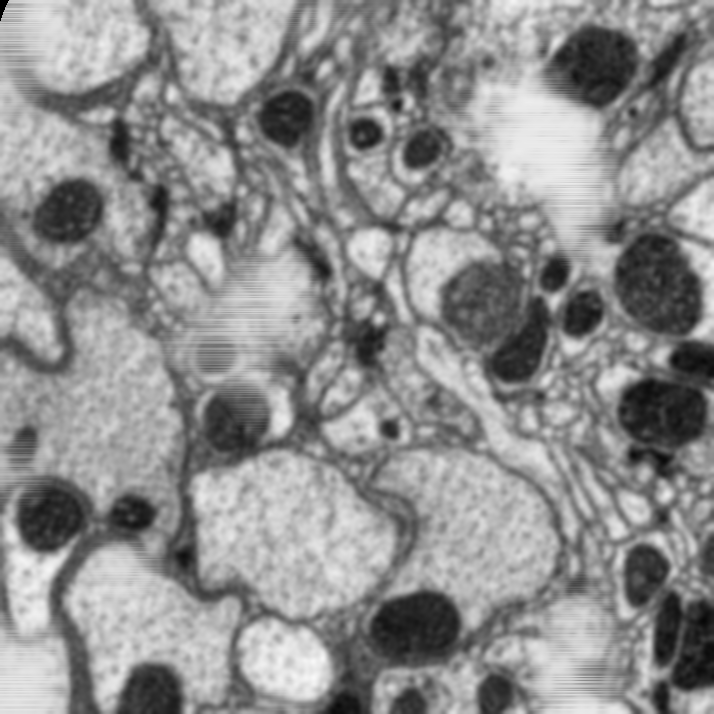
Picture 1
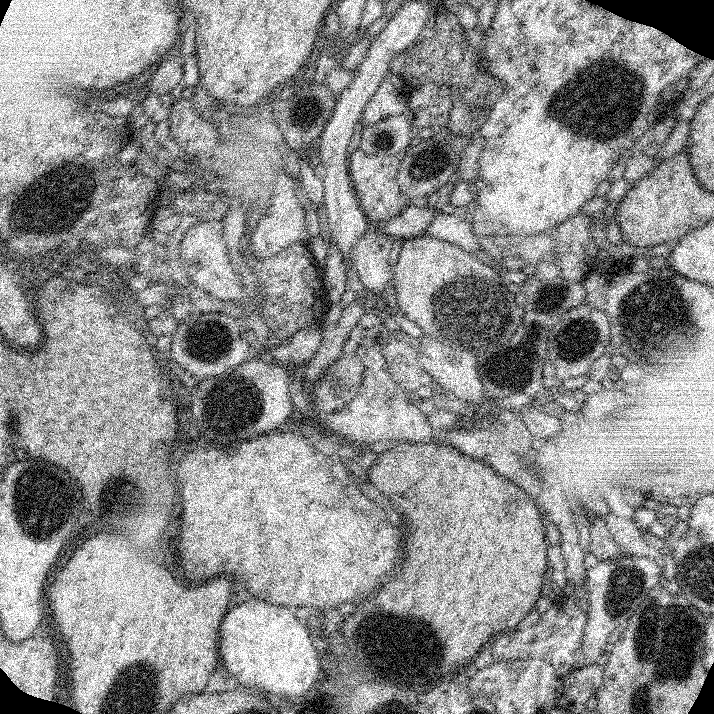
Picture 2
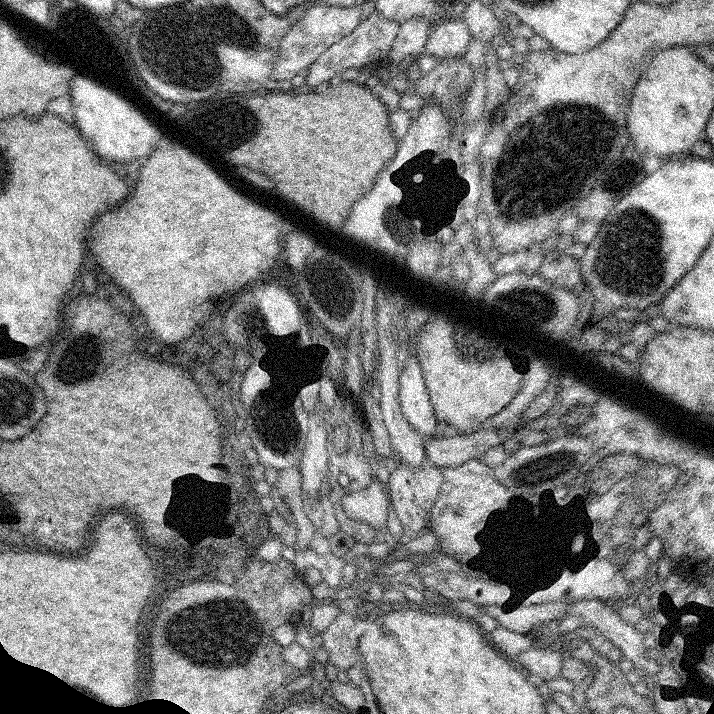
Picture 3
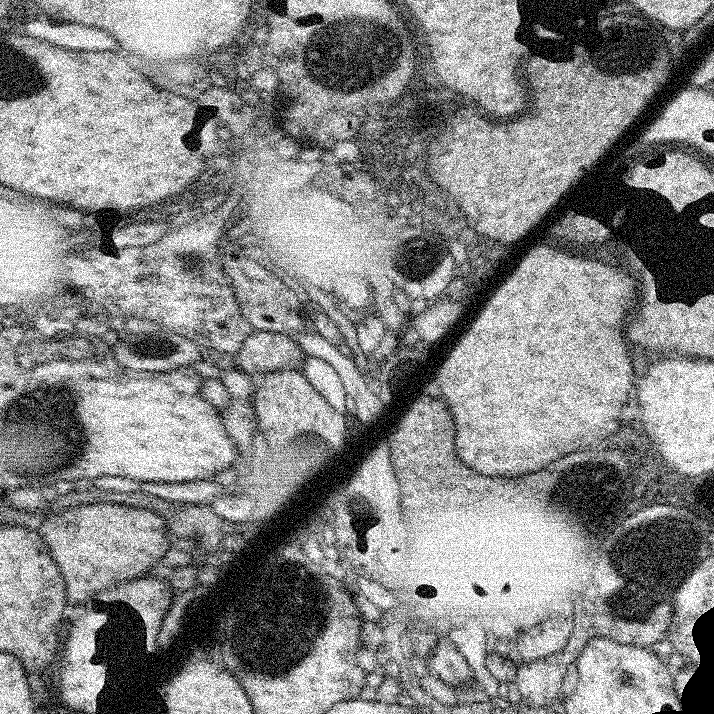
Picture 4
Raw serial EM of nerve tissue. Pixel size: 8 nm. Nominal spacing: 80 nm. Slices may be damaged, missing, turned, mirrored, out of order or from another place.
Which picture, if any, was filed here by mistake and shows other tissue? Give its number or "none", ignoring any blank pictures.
none

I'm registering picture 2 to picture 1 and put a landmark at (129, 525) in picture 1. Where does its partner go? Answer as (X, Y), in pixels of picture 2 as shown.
(122, 511)

